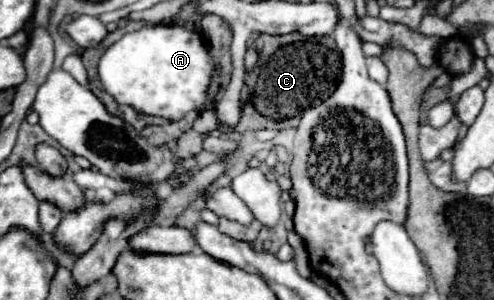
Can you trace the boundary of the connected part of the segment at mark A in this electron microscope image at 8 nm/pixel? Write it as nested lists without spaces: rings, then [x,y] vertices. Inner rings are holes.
[[[155,25],[127,33],[99,59],[101,83],[117,103],[171,121],[179,121],[203,105],[211,73],[211,57],[203,37],[179,25]]]

